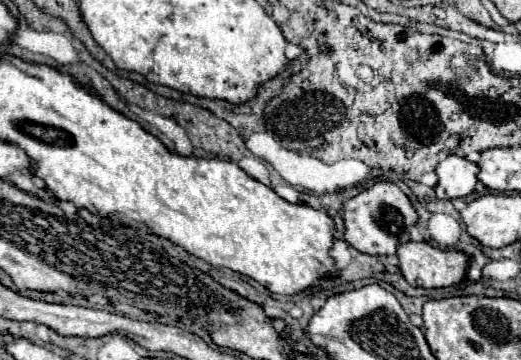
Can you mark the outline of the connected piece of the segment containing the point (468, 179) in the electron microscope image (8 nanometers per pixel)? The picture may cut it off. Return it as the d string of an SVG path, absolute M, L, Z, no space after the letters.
M457 154L441 156L437 164L437 176L439 184L435 188L437 198L465 198L475 192L479 166L475 162L469 162L467 158L461 158Z

